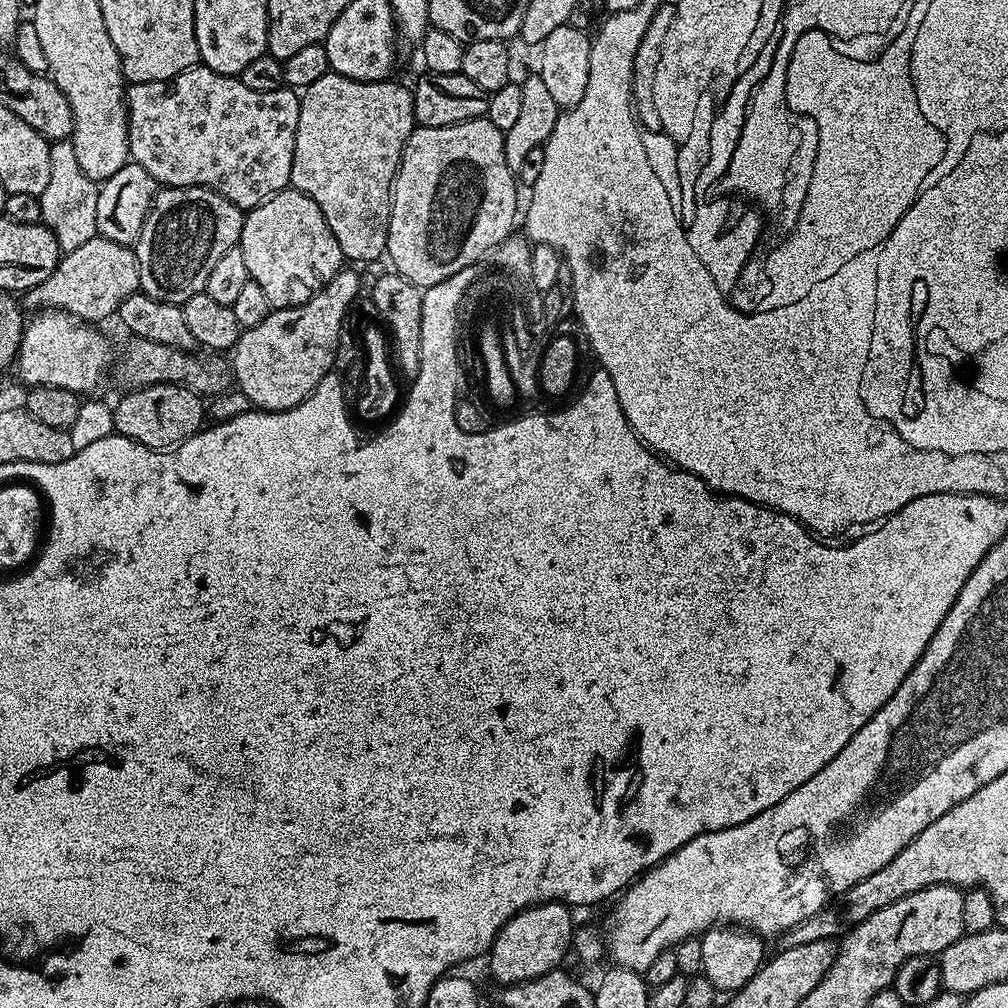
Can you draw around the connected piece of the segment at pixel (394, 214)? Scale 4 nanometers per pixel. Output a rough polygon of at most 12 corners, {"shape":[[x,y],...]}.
{"shape":[[487,118],[413,128],[386,253],[423,290],[518,224]]}

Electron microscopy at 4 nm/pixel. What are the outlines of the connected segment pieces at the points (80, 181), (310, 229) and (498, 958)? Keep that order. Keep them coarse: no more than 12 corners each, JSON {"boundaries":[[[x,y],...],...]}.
{"boundaries":[[[53,141],[41,223],[63,253],[98,234],[97,183]],[[291,186],[245,215],[238,246],[273,309],[345,263],[318,202]],[[523,908],[487,953],[497,985],[557,971],[573,909]]]}

